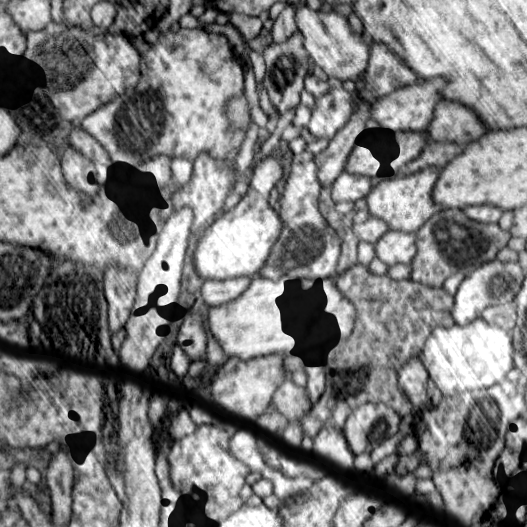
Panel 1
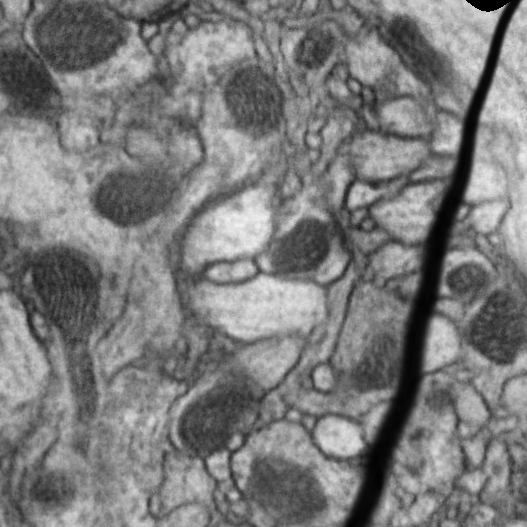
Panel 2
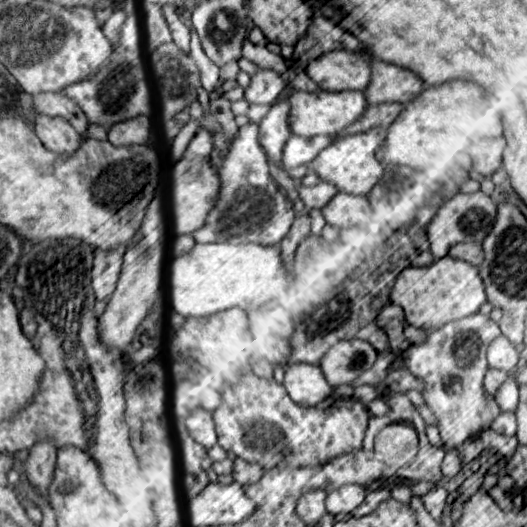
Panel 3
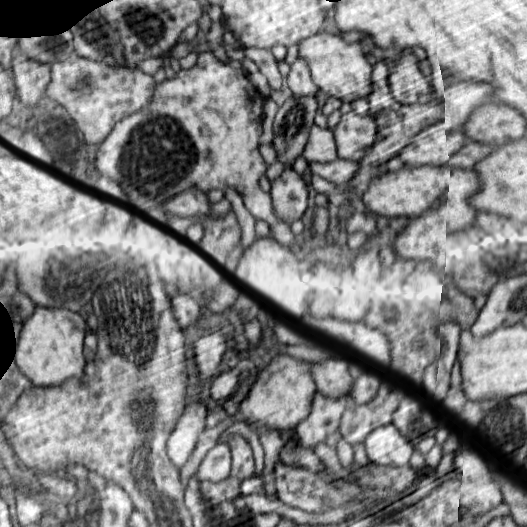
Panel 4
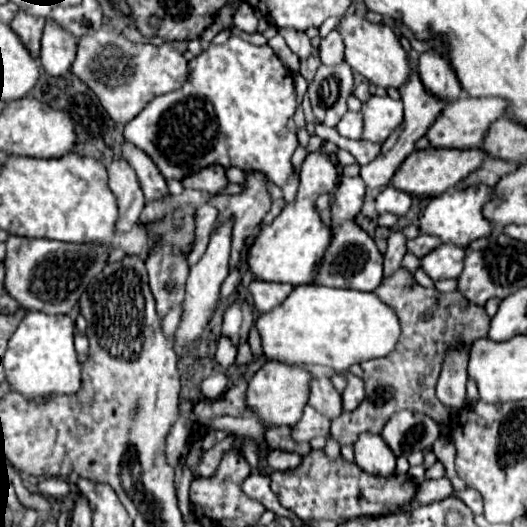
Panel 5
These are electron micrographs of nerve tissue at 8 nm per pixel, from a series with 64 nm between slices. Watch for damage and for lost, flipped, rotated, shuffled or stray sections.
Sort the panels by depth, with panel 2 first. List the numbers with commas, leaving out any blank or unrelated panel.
2, 3, 1, 5, 4

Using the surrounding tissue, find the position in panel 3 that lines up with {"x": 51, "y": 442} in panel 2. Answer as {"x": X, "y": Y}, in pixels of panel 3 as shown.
{"x": 61, "y": 437}

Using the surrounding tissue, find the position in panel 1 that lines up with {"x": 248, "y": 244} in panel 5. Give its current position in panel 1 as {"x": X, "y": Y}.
{"x": 201, "y": 245}

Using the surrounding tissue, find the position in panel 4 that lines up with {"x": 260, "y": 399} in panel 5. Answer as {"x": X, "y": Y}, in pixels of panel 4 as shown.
{"x": 271, "y": 393}

